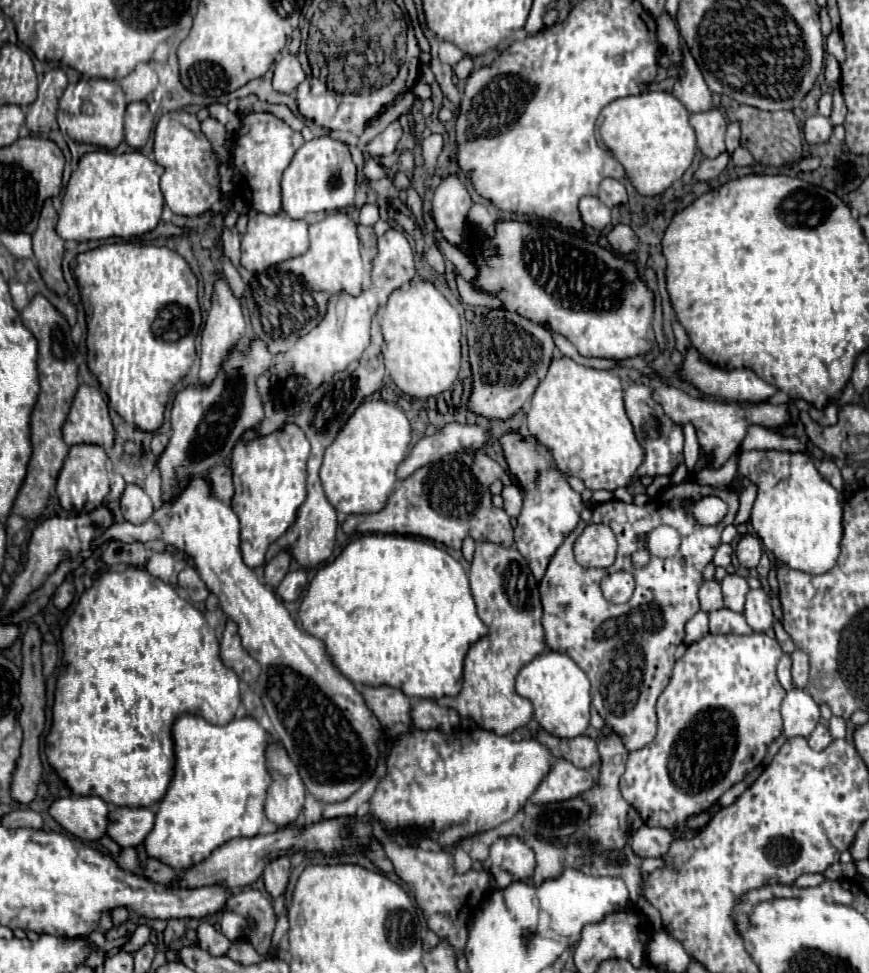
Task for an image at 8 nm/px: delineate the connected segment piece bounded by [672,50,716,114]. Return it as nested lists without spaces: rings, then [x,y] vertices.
[[[688,50],[684,52],[682,74],[680,74],[678,82],[672,88],[672,94],[674,94],[674,98],[678,98],[686,106],[686,110],[690,114],[706,112],[706,110],[710,110],[710,108],[716,106],[714,98],[712,98],[712,92],[706,86],[706,82],[702,78],[702,72],[696,66],[696,62],[690,56]]]

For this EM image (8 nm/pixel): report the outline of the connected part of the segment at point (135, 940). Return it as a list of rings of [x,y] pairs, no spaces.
[[[138,926],[138,928],[130,934],[130,938],[126,940],[126,944],[120,946],[120,948],[116,948],[114,952],[120,952],[120,950],[136,952],[138,948],[142,948],[142,946],[148,942],[148,938],[150,938],[150,928],[148,928],[148,926]]]

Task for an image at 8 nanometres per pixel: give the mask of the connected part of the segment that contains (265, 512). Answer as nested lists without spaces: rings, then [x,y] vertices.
[[[284,424],[280,430],[260,436],[254,440],[240,440],[232,450],[232,510],[240,520],[240,538],[242,538],[242,558],[250,568],[266,564],[266,550],[276,542],[296,520],[296,512],[306,500],[306,460],[310,456],[310,442],[306,434],[296,424]]]

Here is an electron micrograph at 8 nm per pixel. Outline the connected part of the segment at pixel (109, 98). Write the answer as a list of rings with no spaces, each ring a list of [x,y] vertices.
[[[100,78],[80,80],[74,85],[68,85],[59,100],[58,125],[65,137],[76,142],[96,144],[101,147],[100,150],[114,151],[124,140],[124,110],[126,110],[124,90],[116,80],[100,80]]]

